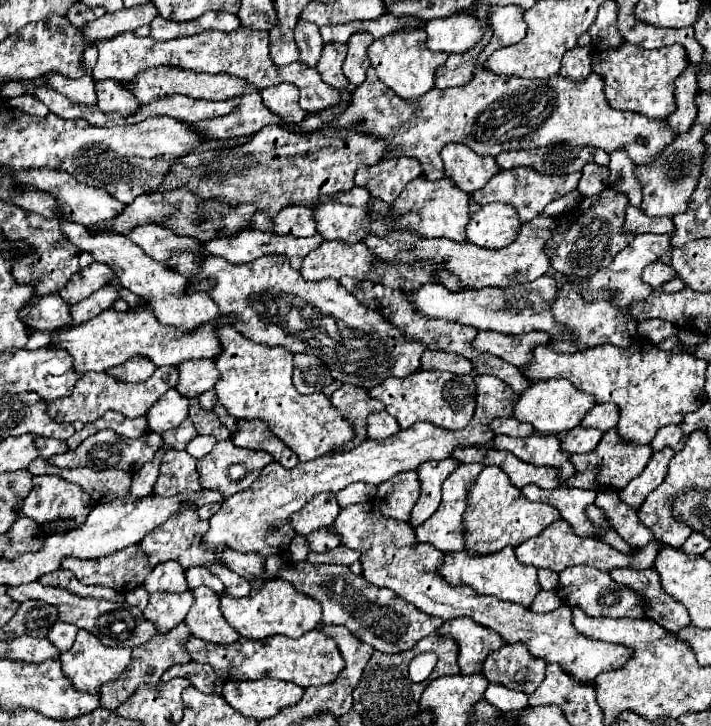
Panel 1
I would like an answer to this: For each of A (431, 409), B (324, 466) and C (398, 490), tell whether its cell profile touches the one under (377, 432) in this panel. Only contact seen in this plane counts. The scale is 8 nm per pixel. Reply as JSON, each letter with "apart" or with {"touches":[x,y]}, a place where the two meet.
{"A":{"touches":[394,418]},"B":{"touches":[383,438]},"C":"apart"}

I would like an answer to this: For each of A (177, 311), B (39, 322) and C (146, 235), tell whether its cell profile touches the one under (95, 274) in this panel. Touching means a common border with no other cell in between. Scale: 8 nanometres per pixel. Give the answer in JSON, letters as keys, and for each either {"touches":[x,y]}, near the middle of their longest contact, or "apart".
{"A":{"touches":[107,266]},"B":{"touches":[63,299]},"C":"apart"}

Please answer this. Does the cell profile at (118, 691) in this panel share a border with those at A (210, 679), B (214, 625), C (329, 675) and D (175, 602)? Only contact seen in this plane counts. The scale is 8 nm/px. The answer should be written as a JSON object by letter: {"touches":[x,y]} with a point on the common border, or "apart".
{"A":{"touches":[172,666]},"B":{"touches":[187,629]},"C":{"touches":[185,647]},"D":{"touches":[171,629]}}

